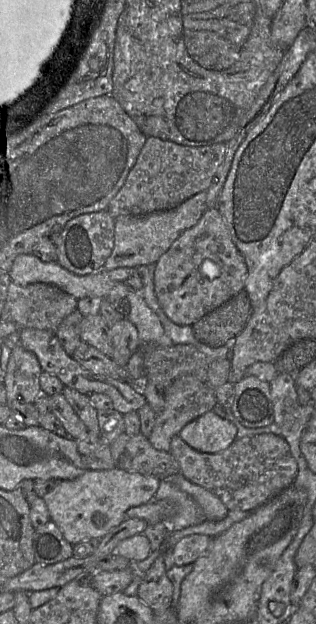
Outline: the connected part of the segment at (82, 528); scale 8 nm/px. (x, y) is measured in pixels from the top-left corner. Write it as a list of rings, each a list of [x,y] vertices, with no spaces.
[[[119,468],[87,470],[72,480],[59,480],[43,500],[51,521],[59,528],[64,538],[75,545],[91,539],[103,538],[111,529],[126,518],[126,511],[154,499],[160,480]]]

